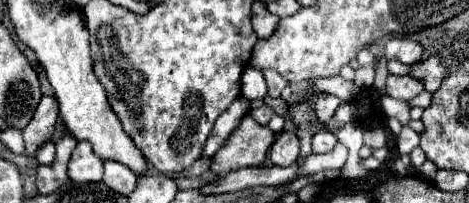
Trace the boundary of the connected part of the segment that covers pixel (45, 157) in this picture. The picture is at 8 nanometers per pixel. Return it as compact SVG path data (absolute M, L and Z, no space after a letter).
M47 141L47 143L37 151L37 159L39 159L41 165L49 165L49 163L53 163L53 159L55 159L55 143Z

